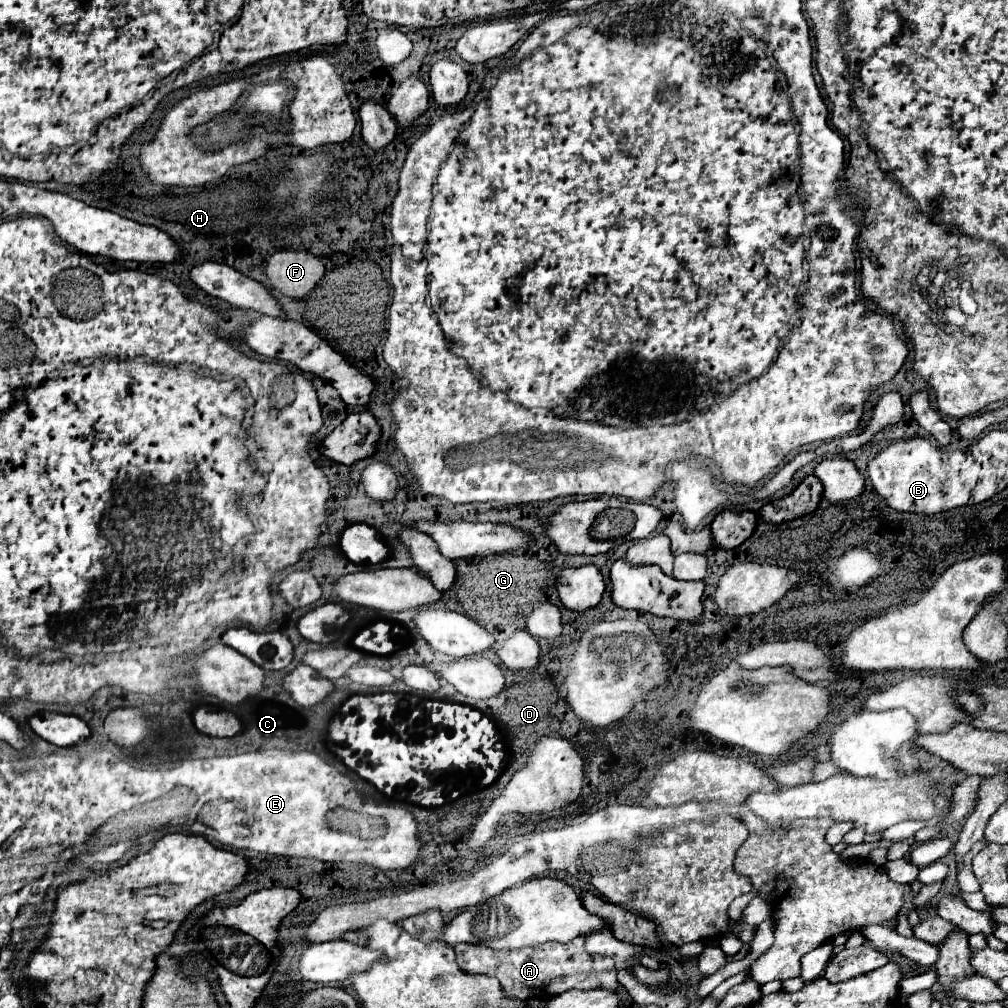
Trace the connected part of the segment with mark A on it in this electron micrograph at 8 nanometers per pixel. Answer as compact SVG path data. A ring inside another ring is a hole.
M585 936L567 944L543 944L535 948L517 950L493 950L483 944L457 944L457 964L471 974L497 976L503 990L509 996L527 1000L543 996L557 996L565 990L591 990L591 988L617 988L617 968L613 958L593 956L585 950Z

